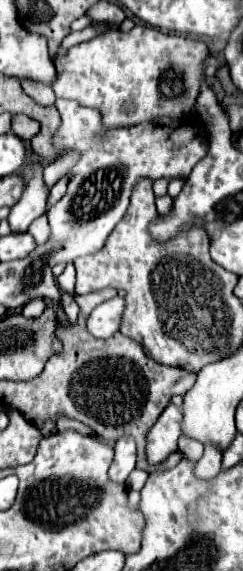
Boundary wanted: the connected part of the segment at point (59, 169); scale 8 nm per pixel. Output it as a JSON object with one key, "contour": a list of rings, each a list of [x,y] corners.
{"contour":[[[66,156],[64,160],[60,160],[60,162],[54,162],[54,164],[46,164],[44,166],[44,182],[46,182],[46,186],[48,188],[52,188],[68,170],[70,170],[70,166],[72,166],[72,162],[74,162],[76,158],[70,158],[70,156]]]}

